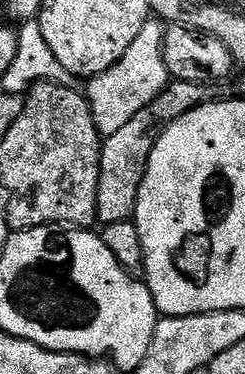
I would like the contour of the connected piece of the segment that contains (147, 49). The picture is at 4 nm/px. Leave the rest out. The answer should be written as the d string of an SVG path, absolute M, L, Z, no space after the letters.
M150 22L143 26L143 30L139 30L139 38L135 38L135 42L127 46L127 54L123 54L123 58L119 58L119 62L115 62L111 70L92 77L88 81L87 99L98 133L102 137L107 137L115 134L115 130L123 130L123 126L127 126L127 122L131 122L135 114L146 111L155 97L165 91L170 83L171 77L165 65L165 28L160 23Z

